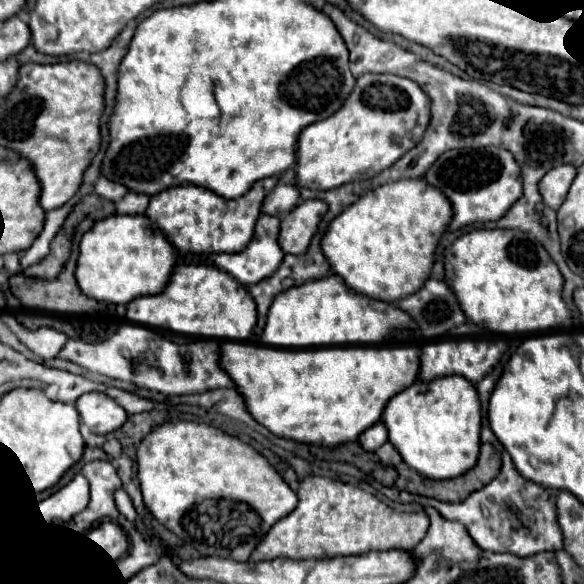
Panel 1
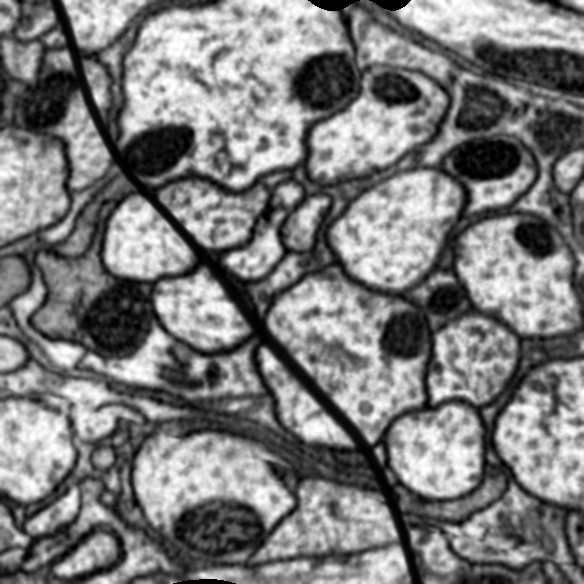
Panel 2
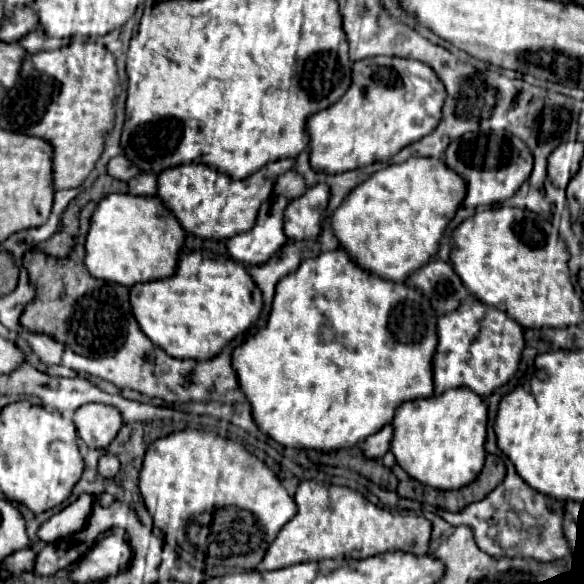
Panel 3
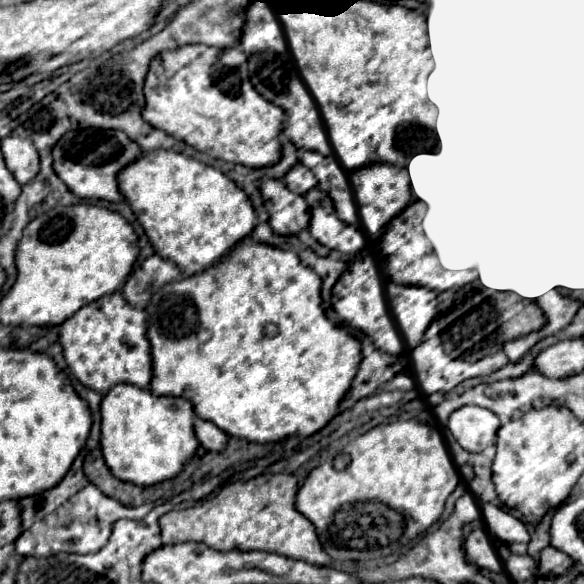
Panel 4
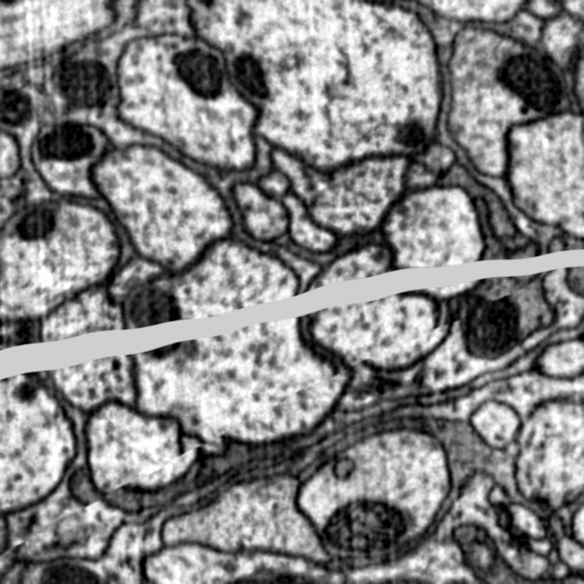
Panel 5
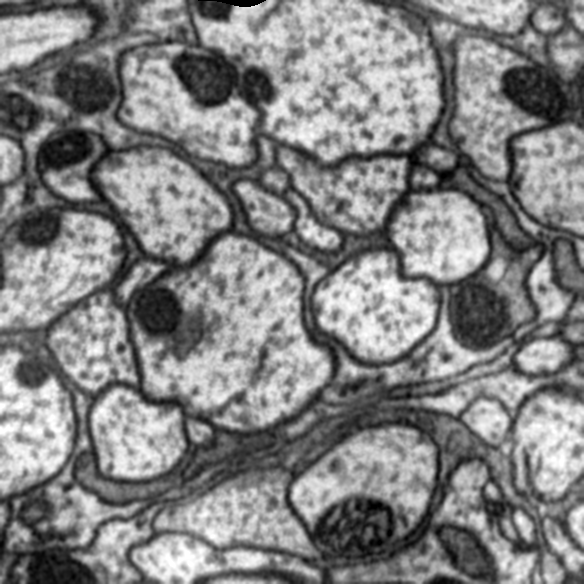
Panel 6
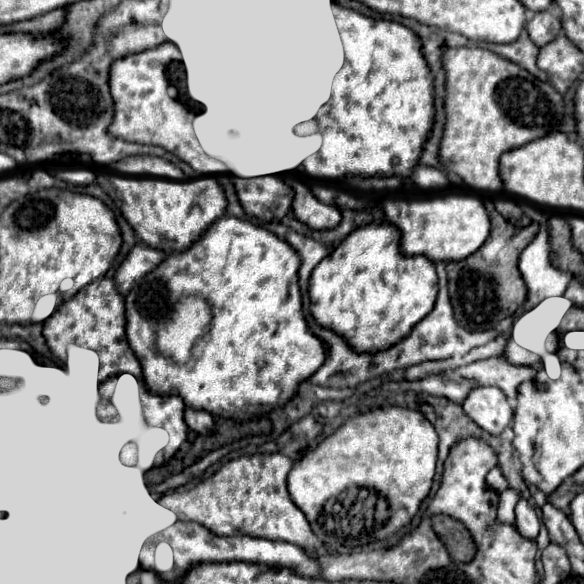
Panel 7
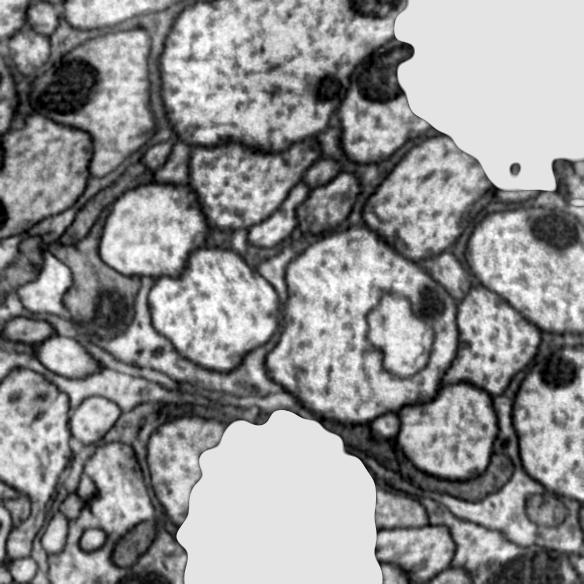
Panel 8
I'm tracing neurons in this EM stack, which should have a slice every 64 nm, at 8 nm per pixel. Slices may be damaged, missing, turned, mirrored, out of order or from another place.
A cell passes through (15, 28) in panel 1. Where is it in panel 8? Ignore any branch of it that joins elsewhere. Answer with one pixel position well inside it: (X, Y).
(41, 17)

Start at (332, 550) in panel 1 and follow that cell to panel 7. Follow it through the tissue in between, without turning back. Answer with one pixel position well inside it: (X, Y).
(248, 496)

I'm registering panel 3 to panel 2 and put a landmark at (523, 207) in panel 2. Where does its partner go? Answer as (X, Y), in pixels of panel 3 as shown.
(514, 202)

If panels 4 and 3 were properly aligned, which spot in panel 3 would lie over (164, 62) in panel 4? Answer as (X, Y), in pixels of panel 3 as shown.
(429, 66)

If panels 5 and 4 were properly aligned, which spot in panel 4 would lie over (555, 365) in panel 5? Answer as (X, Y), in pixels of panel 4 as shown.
(536, 366)

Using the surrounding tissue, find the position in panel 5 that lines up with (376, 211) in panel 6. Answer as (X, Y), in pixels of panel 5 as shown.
(367, 209)

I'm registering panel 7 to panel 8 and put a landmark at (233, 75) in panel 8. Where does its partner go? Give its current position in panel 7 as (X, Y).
(350, 96)

